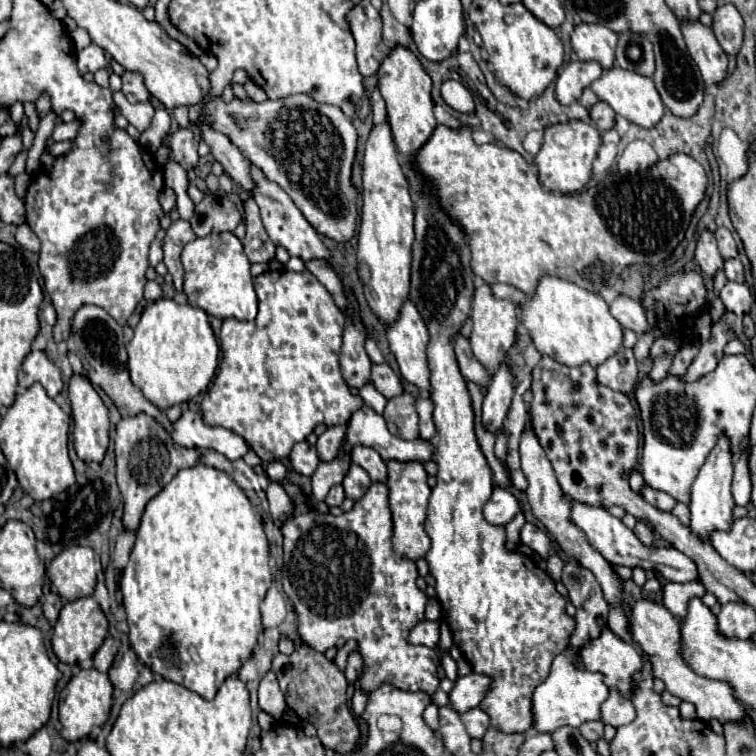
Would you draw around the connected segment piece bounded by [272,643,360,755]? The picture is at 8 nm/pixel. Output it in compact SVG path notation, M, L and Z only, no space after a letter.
M300 643L292 655L278 653L272 659L272 671L278 677L280 689L286 697L286 705L304 721L312 723L318 731L318 737L326 749L332 749L340 755L354 751L360 737L358 725L352 719L352 713L346 705L346 687L348 681L338 665L324 657L324 653Z

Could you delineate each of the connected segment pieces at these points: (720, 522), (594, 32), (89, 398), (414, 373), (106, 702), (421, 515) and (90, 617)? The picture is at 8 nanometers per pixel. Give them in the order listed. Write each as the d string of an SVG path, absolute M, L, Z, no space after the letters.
M720 435L714 451L708 455L706 463L702 465L694 485L692 485L692 501L690 501L690 527L696 531L702 539L708 539L708 535L714 529L726 531L732 523L732 493L730 493L730 481L732 481L732 471L734 471L734 457L730 449L730 439L726 435Z
M580 23L572 33L572 49L580 61L598 61L604 69L614 65L616 33L604 25Z
M72 375L68 383L68 397L72 403L72 419L74 419L74 449L82 461L96 461L100 463L104 459L104 453L108 449L110 437L110 419L108 419L108 409L102 403L100 395L94 391L92 383L84 375Z
M412 301L402 305L400 317L388 325L386 337L390 343L390 351L396 355L400 375L416 385L422 393L430 391L430 369L426 359L428 345L428 329Z
M82 669L76 677L70 679L70 683L66 685L60 694L59 701L59 720L62 723L62 731L60 735L66 741L78 741L82 737L86 737L92 727L96 725L104 725L108 715L110 715L110 707L112 707L112 683L108 679L106 673L92 669Z
M386 461L388 465L388 489L390 489L390 509L394 519L394 535L392 535L392 547L394 553L418 561L422 559L430 549L430 537L424 529L426 511L428 511L428 499L430 499L430 487L426 483L426 471L422 463L418 461Z
M82 597L82 599L76 599L76 601L68 601L62 607L60 619L54 625L52 649L62 663L76 665L76 663L90 659L100 649L100 643L104 641L106 635L108 635L108 619L102 613L100 605L92 597Z

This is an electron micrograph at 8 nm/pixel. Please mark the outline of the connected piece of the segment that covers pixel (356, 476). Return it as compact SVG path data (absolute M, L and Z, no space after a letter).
M356 463L350 465L350 469L348 469L348 473L346 473L344 481L342 481L344 491L346 491L346 497L350 497L354 501L364 495L364 491L370 487L370 483L372 481L370 481L368 473L360 465L356 465Z

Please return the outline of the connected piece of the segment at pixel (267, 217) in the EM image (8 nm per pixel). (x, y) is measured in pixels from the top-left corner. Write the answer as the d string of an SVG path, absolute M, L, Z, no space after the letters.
M250 165L250 177L254 181L254 191L252 191L252 197L254 201L258 203L260 207L260 213L262 213L262 223L270 235L270 239L276 243L276 245L282 245L290 251L290 255L296 255L300 259L328 259L328 249L324 247L324 243L320 241L320 235L316 233L316 229L304 219L304 215L300 213L300 209L292 203L292 199L286 195L286 191L270 181L262 171L260 167L256 165Z

